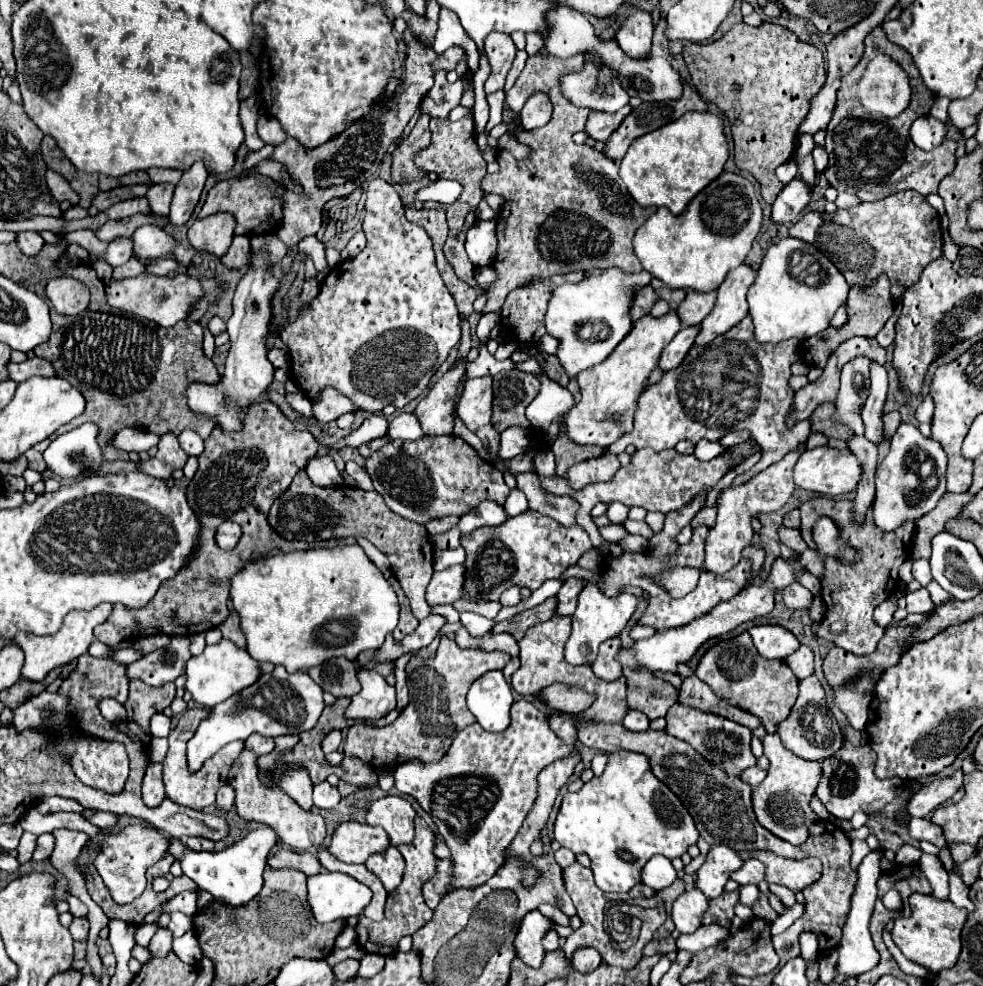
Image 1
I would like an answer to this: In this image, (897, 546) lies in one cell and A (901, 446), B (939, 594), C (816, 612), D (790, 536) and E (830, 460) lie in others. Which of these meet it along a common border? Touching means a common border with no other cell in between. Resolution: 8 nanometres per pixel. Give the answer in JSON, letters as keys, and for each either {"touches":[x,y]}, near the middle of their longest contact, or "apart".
{"A":{"touches":[886,531]},"B":"apart","C":{"touches":[824,607]},"D":{"touches":[802,538]},"E":{"touches":[825,496]}}

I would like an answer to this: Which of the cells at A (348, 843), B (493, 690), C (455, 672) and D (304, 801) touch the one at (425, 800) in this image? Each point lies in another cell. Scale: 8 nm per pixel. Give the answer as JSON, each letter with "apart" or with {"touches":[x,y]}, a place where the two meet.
{"A":"apart","B":{"touches":[499,731]},"C":{"touches":[441,757]},"D":"apart"}

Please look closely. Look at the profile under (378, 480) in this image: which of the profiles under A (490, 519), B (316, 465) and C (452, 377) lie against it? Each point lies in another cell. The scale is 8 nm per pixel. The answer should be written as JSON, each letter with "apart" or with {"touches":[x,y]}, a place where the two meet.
{"A":{"touches":[480,503]},"B":"apart","C":{"touches":[438,435]}}

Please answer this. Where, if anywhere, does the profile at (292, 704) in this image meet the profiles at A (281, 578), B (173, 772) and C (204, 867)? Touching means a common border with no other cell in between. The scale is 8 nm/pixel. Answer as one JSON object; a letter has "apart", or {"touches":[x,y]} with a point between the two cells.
{"A":{"touches":[288,670]},"B":{"touches":[208,758]},"C":"apart"}

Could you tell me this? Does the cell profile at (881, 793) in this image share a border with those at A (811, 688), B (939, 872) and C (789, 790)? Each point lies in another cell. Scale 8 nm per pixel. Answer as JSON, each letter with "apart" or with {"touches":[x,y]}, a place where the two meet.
{"A":{"touches":[834,753]},"B":"apart","C":{"touches":[819,779]}}

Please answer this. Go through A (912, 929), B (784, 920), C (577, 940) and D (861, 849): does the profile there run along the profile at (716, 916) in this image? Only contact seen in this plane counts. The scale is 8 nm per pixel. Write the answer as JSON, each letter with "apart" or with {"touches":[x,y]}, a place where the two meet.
{"A":"apart","B":"apart","C":"apart","D":"apart"}

